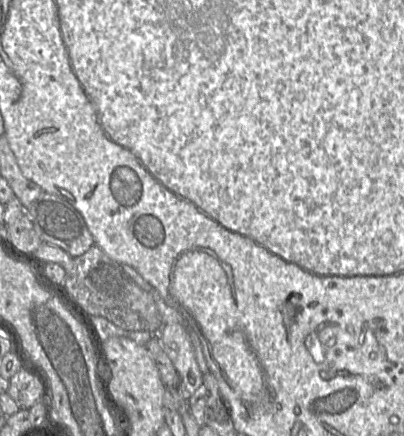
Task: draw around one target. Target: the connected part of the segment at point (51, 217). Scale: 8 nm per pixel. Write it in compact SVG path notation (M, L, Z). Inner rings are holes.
M41 191L39 197L25 208L25 210L30 217L36 232L41 238L41 241L60 247L71 257L82 255L94 245L94 238L91 235L83 216L65 199Z

